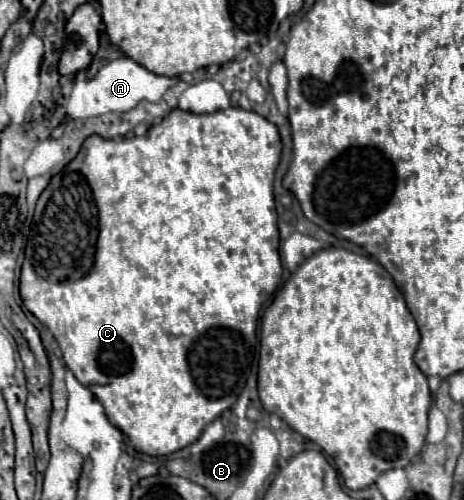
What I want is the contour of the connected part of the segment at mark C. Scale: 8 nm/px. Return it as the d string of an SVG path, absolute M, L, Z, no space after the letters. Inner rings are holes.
M241 107L215 111L213 115L197 115L173 109L159 125L149 127L143 137L129 137L121 141L91 135L85 139L79 155L55 175L37 201L31 223L31 233L25 247L23 275L23 305L53 333L63 353L65 365L73 371L77 381L85 385L105 407L109 421L119 427L131 447L147 455L171 455L195 443L213 419L227 411L245 387L251 359L258 346L257 325L263 303L271 297L281 281L279 259L279 231L277 211L273 199L273 175L281 157L279 131L265 117ZM91 207L97 209L97 221L91 223Z

